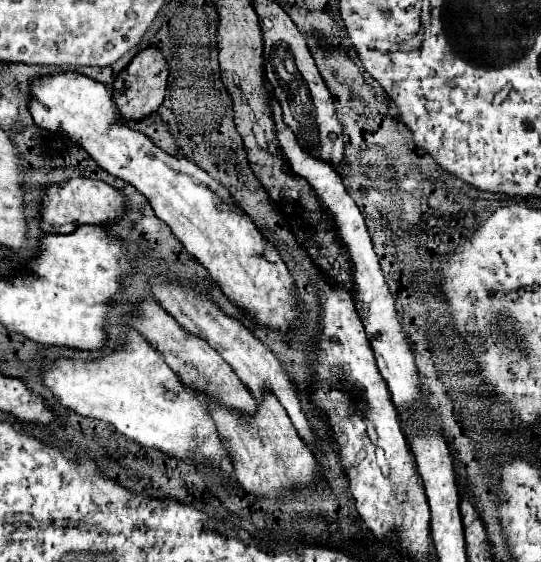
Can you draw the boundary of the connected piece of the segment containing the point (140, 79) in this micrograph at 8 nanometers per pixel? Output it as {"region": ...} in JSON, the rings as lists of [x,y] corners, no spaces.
{"region":[[[146,47],[146,49],[138,51],[134,55],[134,59],[130,61],[130,65],[118,75],[118,79],[114,81],[114,89],[112,89],[118,111],[122,113],[122,117],[142,119],[142,117],[148,117],[150,113],[154,113],[164,101],[168,73],[170,73],[170,67],[168,67],[166,57],[162,55],[160,47],[156,47],[156,49]]]}

